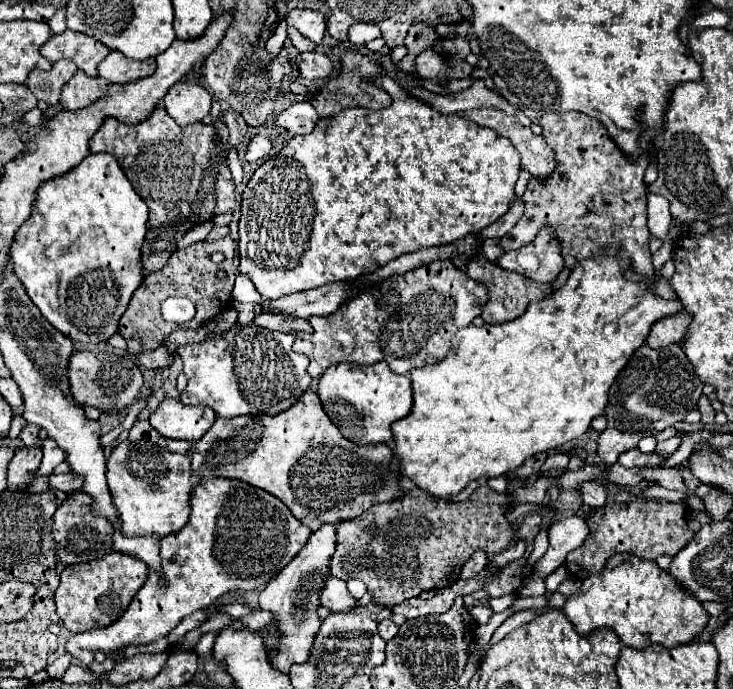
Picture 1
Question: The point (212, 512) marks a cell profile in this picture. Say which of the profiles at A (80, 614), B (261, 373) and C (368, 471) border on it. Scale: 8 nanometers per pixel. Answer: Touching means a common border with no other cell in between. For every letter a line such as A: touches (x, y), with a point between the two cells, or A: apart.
A: touches (122, 613)
B: apart
C: touches (266, 492)

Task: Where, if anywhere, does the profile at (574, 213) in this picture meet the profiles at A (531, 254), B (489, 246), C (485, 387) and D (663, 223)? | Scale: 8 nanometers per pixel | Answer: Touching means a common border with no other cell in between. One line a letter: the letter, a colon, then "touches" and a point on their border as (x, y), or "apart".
A: touches (536, 235)
B: touches (501, 246)
C: touches (606, 250)
D: touches (646, 216)

